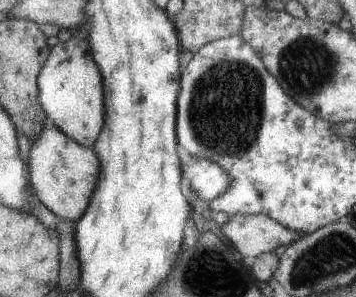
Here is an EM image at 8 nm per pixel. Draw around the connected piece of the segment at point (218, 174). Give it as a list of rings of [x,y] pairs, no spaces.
[[[190,157],[192,162],[183,165],[183,177],[189,180],[192,191],[198,195],[198,201],[206,204],[226,193],[230,185],[230,174],[211,159]]]

